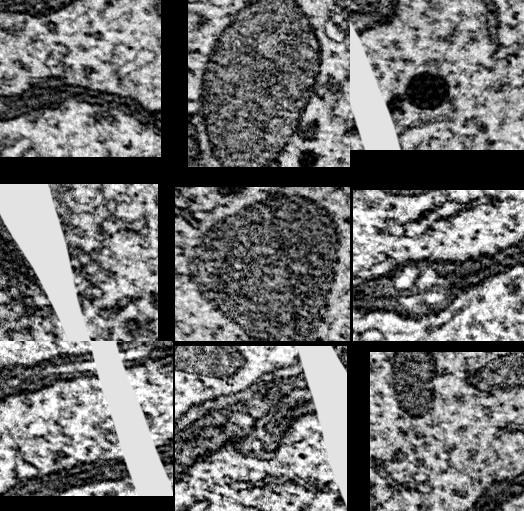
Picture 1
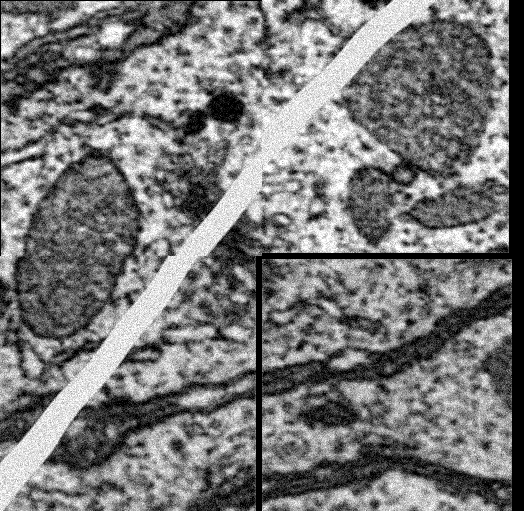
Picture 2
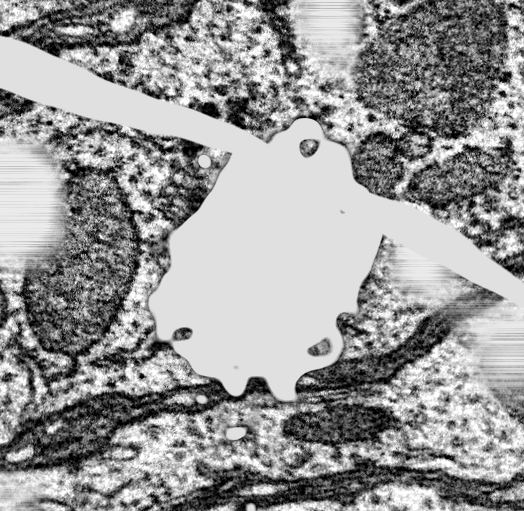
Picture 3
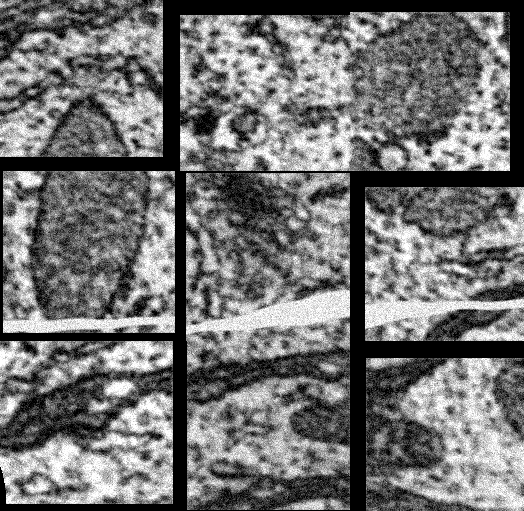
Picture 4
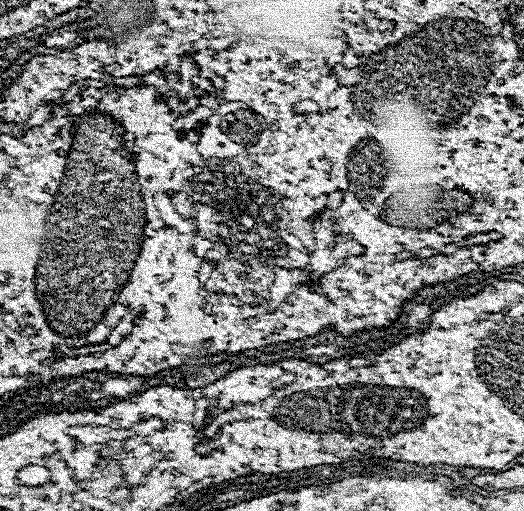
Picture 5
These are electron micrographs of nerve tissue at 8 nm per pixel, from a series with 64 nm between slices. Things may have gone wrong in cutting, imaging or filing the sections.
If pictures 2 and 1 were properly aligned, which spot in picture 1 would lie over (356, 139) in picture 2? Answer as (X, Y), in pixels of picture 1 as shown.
(203, 313)

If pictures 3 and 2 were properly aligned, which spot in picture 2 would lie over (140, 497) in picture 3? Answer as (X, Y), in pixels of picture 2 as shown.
(149, 495)

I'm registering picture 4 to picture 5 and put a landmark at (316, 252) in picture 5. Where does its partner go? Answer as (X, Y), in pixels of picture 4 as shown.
(326, 239)

